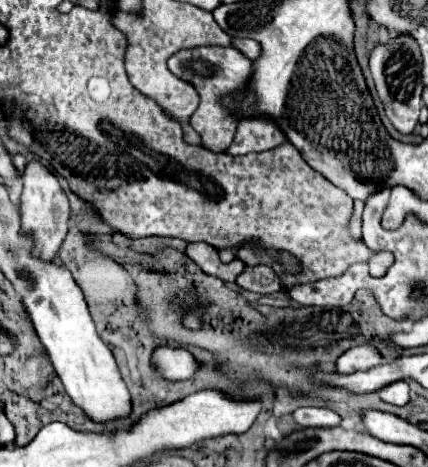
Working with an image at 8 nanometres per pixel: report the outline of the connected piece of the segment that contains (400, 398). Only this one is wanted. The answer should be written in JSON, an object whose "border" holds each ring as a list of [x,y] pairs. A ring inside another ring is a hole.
{"border":[[[394,381],[394,385],[386,385],[386,389],[380,389],[380,397],[394,405],[406,405],[410,401],[410,389],[406,381]]]}

